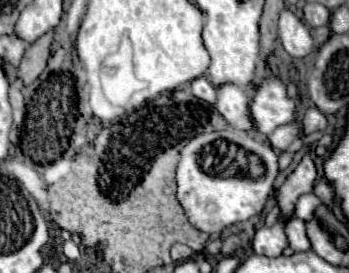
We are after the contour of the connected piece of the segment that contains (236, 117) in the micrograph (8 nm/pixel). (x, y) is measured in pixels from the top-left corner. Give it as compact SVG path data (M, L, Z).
M223 84L217 86L217 110L225 116L229 126L237 130L251 130L253 122L249 118L249 100L251 96L235 86L235 84Z

